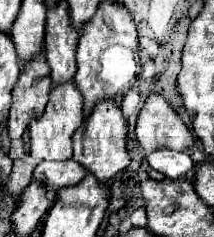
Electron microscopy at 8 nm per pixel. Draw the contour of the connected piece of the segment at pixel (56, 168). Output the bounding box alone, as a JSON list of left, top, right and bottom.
[34,160,86,196]

